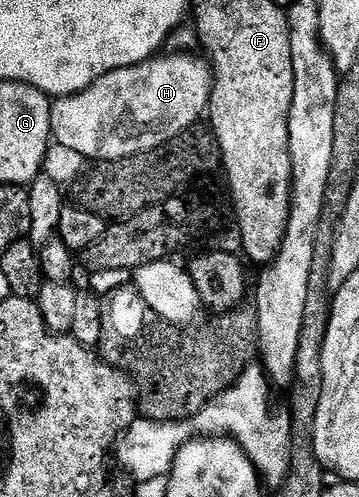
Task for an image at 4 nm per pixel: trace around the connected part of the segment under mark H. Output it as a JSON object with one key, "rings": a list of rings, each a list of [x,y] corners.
{"rings":[[[167,53],[135,66],[109,71],[74,95],[56,97],[50,110],[54,143],[76,151],[91,162],[120,160],[153,151],[202,121],[214,88],[212,63],[193,54]]]}

